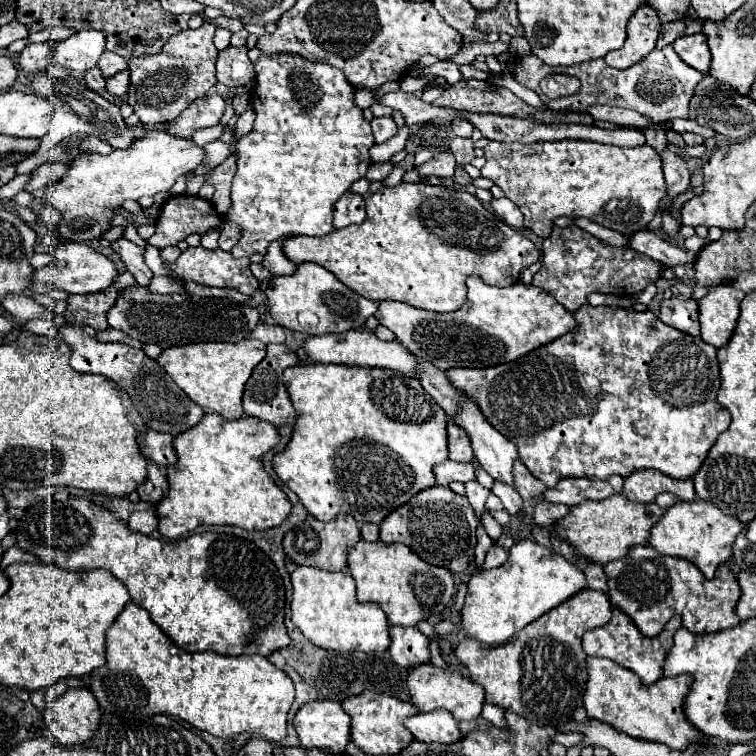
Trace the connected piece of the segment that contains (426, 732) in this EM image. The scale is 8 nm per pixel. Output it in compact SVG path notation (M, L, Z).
M447 711L417 713L405 719L405 727L423 743L455 743L461 739L459 725Z

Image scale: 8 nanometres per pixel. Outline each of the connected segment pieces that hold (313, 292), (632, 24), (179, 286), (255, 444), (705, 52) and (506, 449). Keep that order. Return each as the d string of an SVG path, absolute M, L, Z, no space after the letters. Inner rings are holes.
M301 263L289 277L273 277L265 289L265 295L269 299L271 315L281 327L307 335L359 329L365 325L365 319L377 311L377 305L373 301L345 287L331 271L323 269L317 263Z
M641 5L627 23L627 41L621 49L611 51L605 55L609 67L627 69L639 63L655 49L655 39L661 33L661 19L657 17L655 9L649 5Z
M153 277L149 285L151 293L185 293L183 283L177 283L169 277Z
M205 413L193 429L173 439L179 461L165 469L169 493L157 503L159 533L177 539L199 525L235 525L249 531L281 525L291 511L291 501L263 469L263 455L277 443L277 427L267 421L253 417L227 421L217 413Z
M703 33L683 35L673 43L675 53L693 69L707 73L711 65L711 53L707 47L707 37Z
M465 397L465 405L461 407L461 413L457 415L455 423L463 427L471 437L479 465L495 481L513 487L513 463L517 461L517 447L489 425L473 399Z

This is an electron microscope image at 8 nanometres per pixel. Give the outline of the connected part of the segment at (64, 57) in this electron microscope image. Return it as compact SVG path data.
M77 31L75 35L53 43L53 59L61 67L79 73L93 69L105 51L105 35L99 31Z

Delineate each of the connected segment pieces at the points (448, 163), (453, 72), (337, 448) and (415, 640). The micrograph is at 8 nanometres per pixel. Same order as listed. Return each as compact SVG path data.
M439 151L439 153L435 153L435 157L431 161L417 165L415 171L419 173L421 181L427 181L429 175L449 179L455 173L455 157L453 157L451 151Z
M439 61L439 63L435 63L433 67L421 69L421 77L431 77L431 75L441 77L441 79L445 79L445 81L449 81L449 83L457 83L457 81L463 79L463 75L461 75L461 71L459 71L459 65L455 65L455 63L451 63L451 61Z
M305 363L305 365L295 365L285 369L283 373L283 381L285 387L289 391L289 397L293 401L293 407L297 411L297 423L293 427L293 437L287 445L287 449L279 455L275 455L273 459L273 467L279 475L279 479L297 493L297 497L301 499L301 503L305 505L305 509L309 511L309 515L313 515L319 521L333 521L339 513L349 513L355 517L355 521L361 523L375 523L381 525L381 521L395 511L397 507L405 505L413 495L417 495L423 489L429 489L433 485L437 485L435 477L433 477L433 467L439 463L445 463L449 459L449 451L447 451L447 415L445 411L437 405L437 401L433 401L433 397L429 397L429 393L423 391L419 379L409 377L409 375L401 375L401 373L393 373L389 369L377 369L377 367L349 367L349 365L325 365L325 363Z
M391 627L391 659L401 667L417 667L431 661L429 637L425 637L417 627Z

